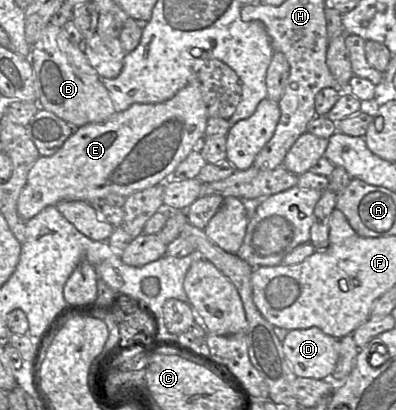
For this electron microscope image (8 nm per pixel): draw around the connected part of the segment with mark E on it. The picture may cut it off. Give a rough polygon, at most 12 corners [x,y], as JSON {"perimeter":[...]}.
{"perimeter":[[197,77],[171,99],[75,128],[17,203],[128,197],[204,139]]}

